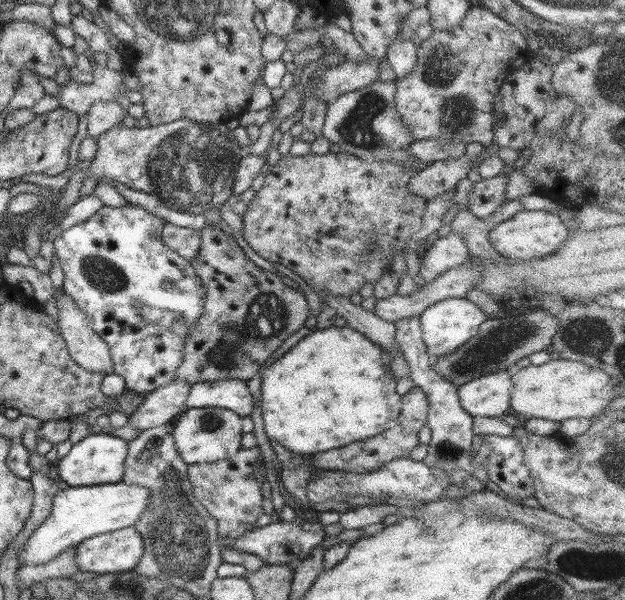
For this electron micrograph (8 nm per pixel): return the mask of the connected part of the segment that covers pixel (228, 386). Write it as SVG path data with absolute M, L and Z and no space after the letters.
M240 379L205 381L194 384L186 400L189 409L212 407L232 410L241 417L250 416L255 399L250 394L247 382Z

